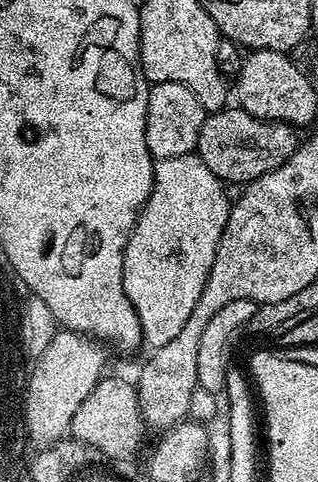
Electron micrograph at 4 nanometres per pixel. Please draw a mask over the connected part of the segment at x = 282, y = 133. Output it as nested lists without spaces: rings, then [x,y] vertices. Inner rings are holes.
[[[225,108],[216,114],[208,114],[205,117],[202,132],[198,132],[198,144],[195,153],[200,155],[206,168],[210,168],[210,172],[214,172],[214,176],[219,178],[221,182],[225,184],[231,184],[231,182],[247,184],[258,176],[266,176],[266,172],[286,164],[286,160],[290,160],[290,156],[294,156],[298,145],[296,134],[297,131],[284,122],[264,122],[260,118],[250,116],[245,110]]]

